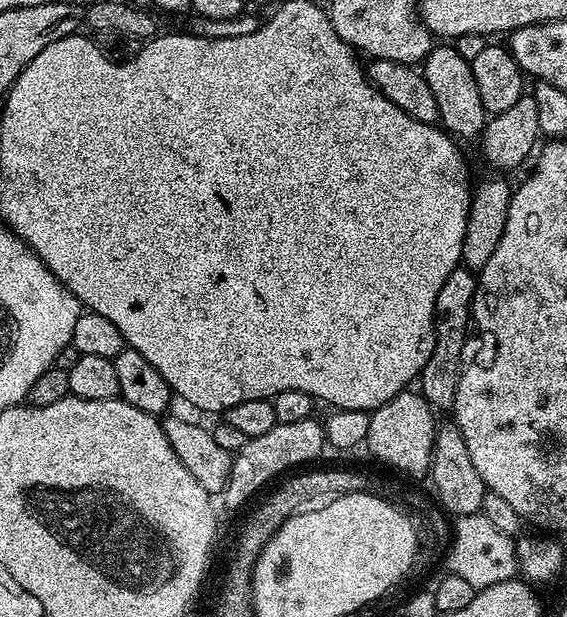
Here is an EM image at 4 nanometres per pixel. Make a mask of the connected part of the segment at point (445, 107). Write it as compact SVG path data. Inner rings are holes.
M439 45L432 46L427 58L424 59L421 64L421 70L425 77L425 81L429 81L429 89L433 89L433 98L437 101L439 123L443 130L456 140L478 140L483 134L483 128L487 125L489 113L485 109L485 105L481 105L481 93L477 89L477 81L473 81L471 61L465 57L461 57L461 53L457 53L457 49L453 45L443 46L447 47L439 47Z

